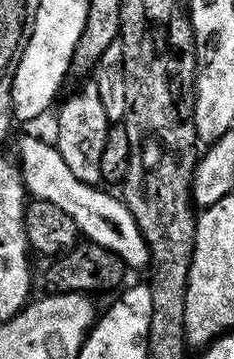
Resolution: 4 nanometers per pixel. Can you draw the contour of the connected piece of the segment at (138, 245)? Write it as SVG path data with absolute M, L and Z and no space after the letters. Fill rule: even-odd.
M35 136L25 137L19 144L17 165L23 174L26 195L36 200L53 202L53 206L65 210L65 214L69 214L69 218L77 222L80 233L92 245L111 251L131 270L143 267L146 269L152 263L150 248L137 226L137 220L122 199L118 195L110 196L107 192L98 192L101 191L98 187L79 181L62 160L54 143L46 144Z

